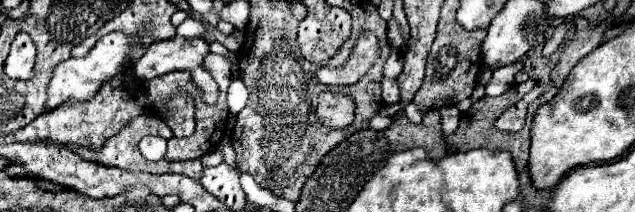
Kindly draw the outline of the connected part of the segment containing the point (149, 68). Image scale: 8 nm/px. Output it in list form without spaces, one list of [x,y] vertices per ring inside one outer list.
[[[176,35],[174,39],[158,41],[158,43],[150,45],[148,51],[144,53],[144,57],[140,57],[140,61],[136,61],[134,73],[136,73],[136,77],[138,77],[142,83],[146,83],[146,81],[150,81],[150,77],[158,77],[158,75],[162,75],[162,73],[170,73],[170,71],[178,71],[178,69],[190,71],[194,83],[204,91],[204,99],[206,99],[208,103],[214,103],[214,101],[216,101],[216,97],[214,97],[214,79],[212,79],[212,75],[202,67],[202,61],[204,61],[204,57],[206,57],[208,53],[210,53],[210,49],[208,49],[208,43],[206,43],[204,39],[200,39],[200,37],[184,39],[184,37],[178,37],[178,35]]]

